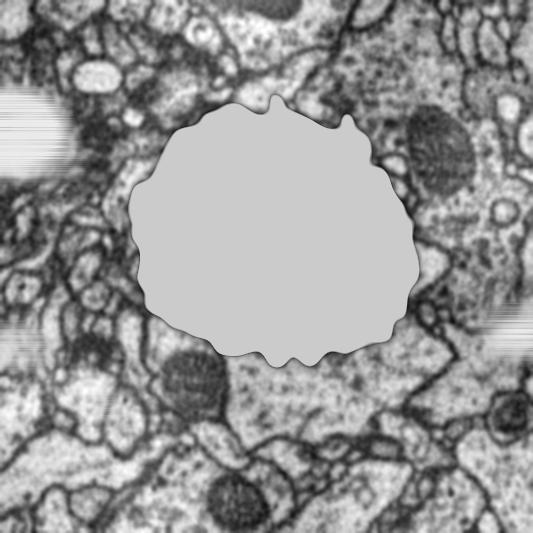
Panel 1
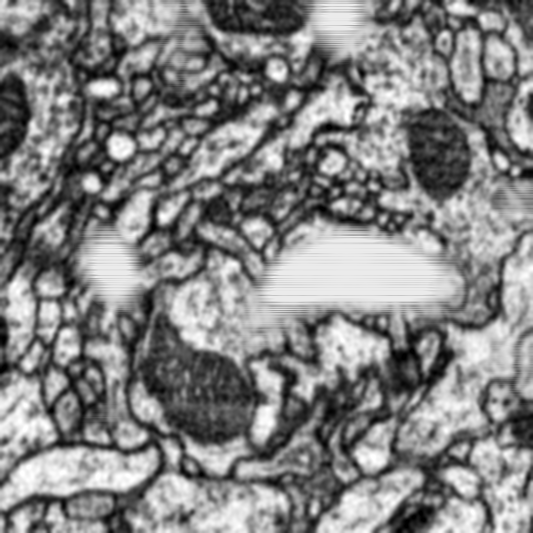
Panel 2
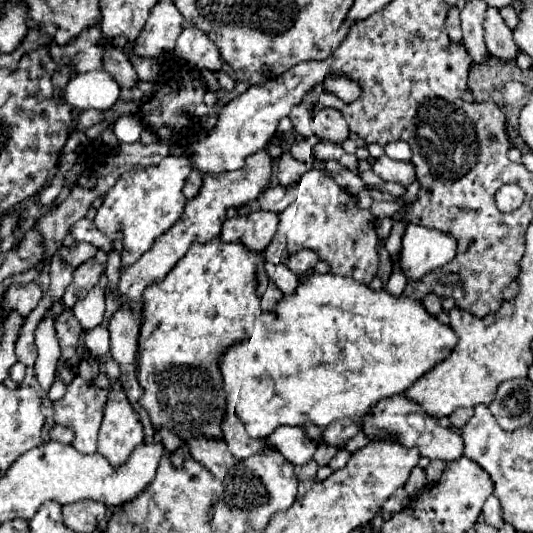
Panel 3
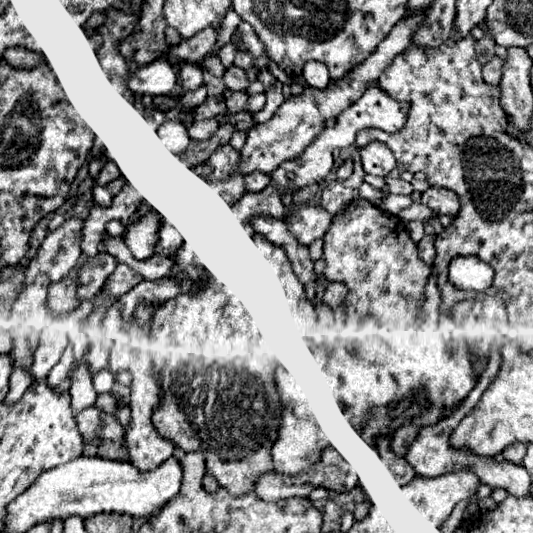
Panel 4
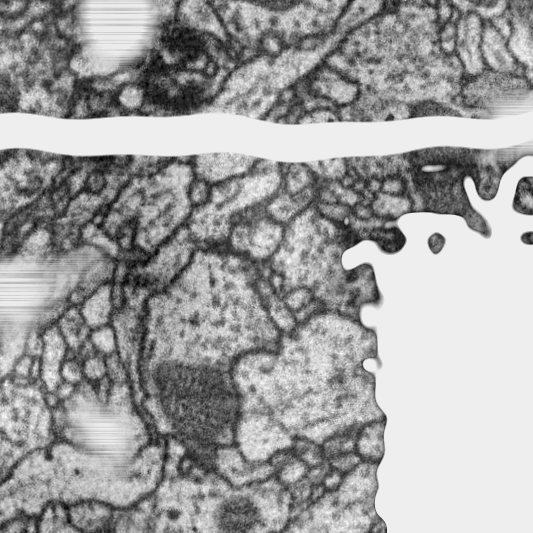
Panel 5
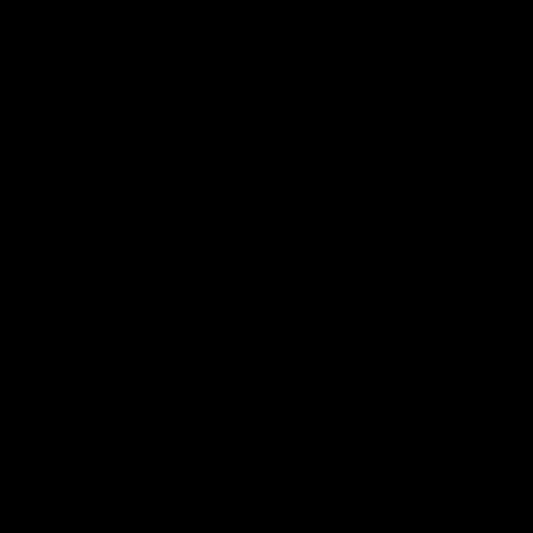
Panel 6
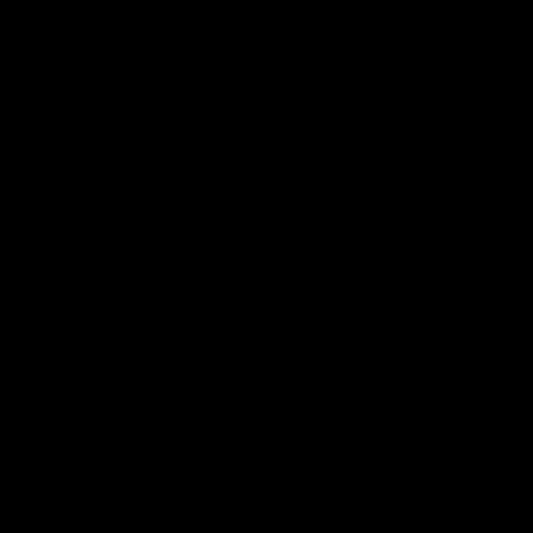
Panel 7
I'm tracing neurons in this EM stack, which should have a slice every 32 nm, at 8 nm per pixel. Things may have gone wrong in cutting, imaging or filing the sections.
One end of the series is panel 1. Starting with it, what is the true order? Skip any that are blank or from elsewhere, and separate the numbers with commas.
1, 3, 5, 4, 2

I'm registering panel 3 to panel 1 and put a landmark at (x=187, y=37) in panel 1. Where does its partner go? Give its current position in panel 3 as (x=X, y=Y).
(x=182, y=51)

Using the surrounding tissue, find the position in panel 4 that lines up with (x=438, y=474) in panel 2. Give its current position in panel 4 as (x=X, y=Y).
(x=493, y=477)

